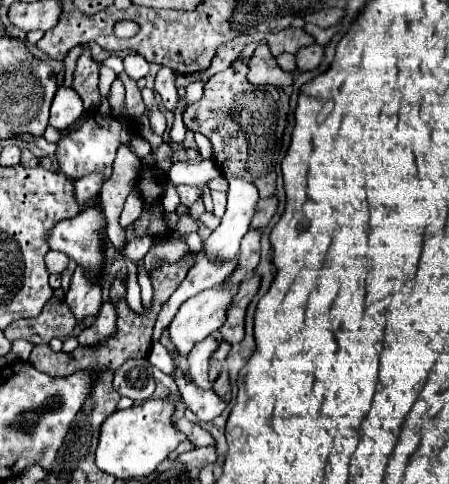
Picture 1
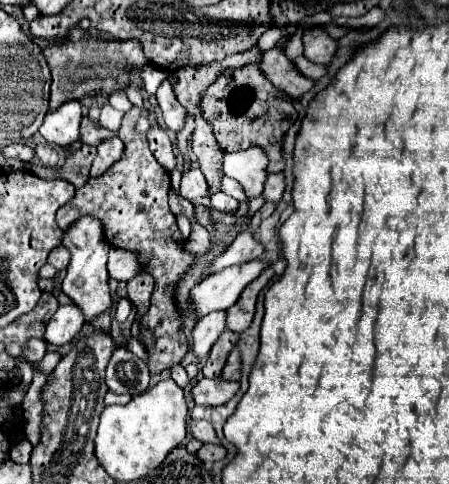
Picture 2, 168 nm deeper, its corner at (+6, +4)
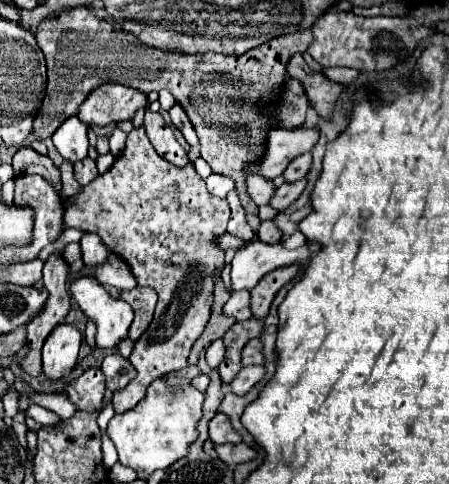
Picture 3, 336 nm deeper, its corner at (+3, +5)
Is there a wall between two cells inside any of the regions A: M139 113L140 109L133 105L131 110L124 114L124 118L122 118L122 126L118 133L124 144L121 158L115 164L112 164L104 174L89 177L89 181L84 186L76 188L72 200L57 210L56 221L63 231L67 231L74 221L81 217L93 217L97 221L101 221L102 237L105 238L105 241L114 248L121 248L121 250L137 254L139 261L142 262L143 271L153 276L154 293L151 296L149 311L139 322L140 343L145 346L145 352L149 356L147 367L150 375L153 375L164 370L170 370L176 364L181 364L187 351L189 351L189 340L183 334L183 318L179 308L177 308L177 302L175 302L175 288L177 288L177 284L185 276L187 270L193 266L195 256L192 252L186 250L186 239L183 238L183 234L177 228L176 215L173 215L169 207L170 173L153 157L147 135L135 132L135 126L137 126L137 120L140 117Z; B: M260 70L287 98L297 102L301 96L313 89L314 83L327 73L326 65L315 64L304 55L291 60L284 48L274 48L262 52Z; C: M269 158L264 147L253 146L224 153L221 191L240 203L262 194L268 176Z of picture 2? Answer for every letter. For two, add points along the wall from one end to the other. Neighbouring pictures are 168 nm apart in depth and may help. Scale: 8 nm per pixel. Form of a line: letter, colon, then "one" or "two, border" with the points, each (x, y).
A: one
B: two, border (293, 60), (294, 65), (303, 74), (315, 81)
C: two, border (224, 176), (233, 177), (240, 184), (248, 199)

